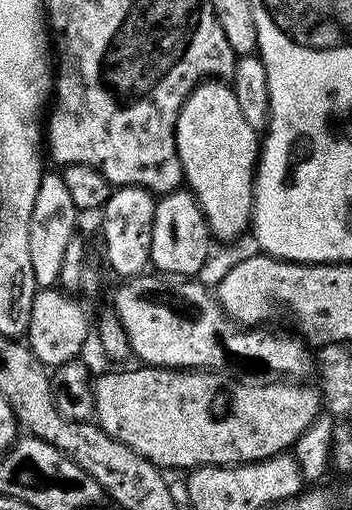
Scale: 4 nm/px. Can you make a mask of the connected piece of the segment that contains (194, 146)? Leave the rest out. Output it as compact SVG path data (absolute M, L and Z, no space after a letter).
M208 79L189 94L179 112L175 142L186 188L194 193L195 202L205 215L212 238L234 239L246 234L251 223L251 204L255 198L255 167L259 163L261 141L257 130L245 123L245 115L241 115L241 107L237 107L235 92L231 90L230 84L219 79Z

